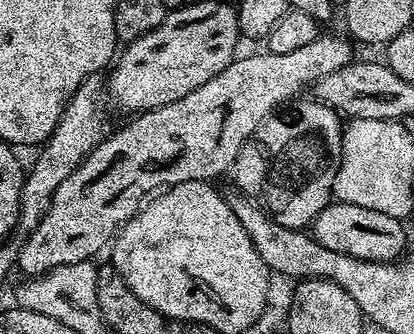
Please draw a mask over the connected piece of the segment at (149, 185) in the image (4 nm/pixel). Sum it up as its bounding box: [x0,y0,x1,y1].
[16,32,354,278]

